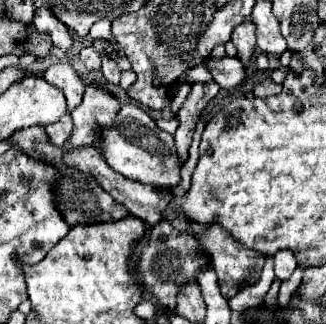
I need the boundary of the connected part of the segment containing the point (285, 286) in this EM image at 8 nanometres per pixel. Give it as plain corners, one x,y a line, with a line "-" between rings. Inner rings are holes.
299,263
294,273
291,277
283,281
280,286
279,294
278,294
278,305
280,307
285,307
288,305
292,293
299,287
302,281
302,276
305,268
309,268
309,265
305,265
304,263

